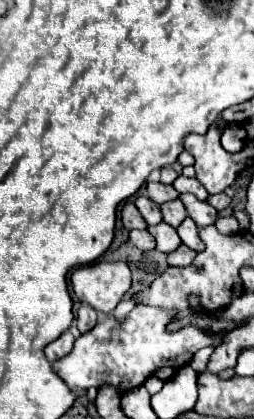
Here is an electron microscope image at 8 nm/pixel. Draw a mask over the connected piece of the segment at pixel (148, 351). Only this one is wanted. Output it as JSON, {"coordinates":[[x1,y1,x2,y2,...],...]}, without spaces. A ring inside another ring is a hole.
{"coordinates":[[137,305,123,321,117,321,115,315,107,313,89,333,75,341,71,355,53,363,53,369,71,389,101,389,109,385,119,391,129,391,143,385,145,379,159,367,185,367,199,349,223,343,221,335,205,331,197,325,167,331,167,325,177,319,177,311,161,311,161,307,151,305]]}

